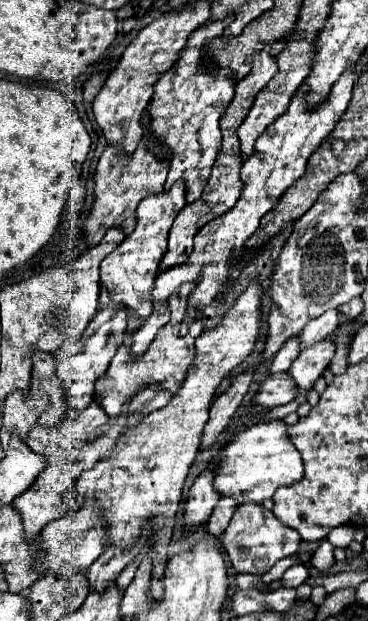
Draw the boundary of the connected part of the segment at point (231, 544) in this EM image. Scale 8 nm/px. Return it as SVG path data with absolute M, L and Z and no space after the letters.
M242 503L238 505L230 525L222 535L222 549L226 551L230 565L238 573L266 573L272 565L298 551L300 535L298 531L280 523L272 511L268 511L262 503Z

